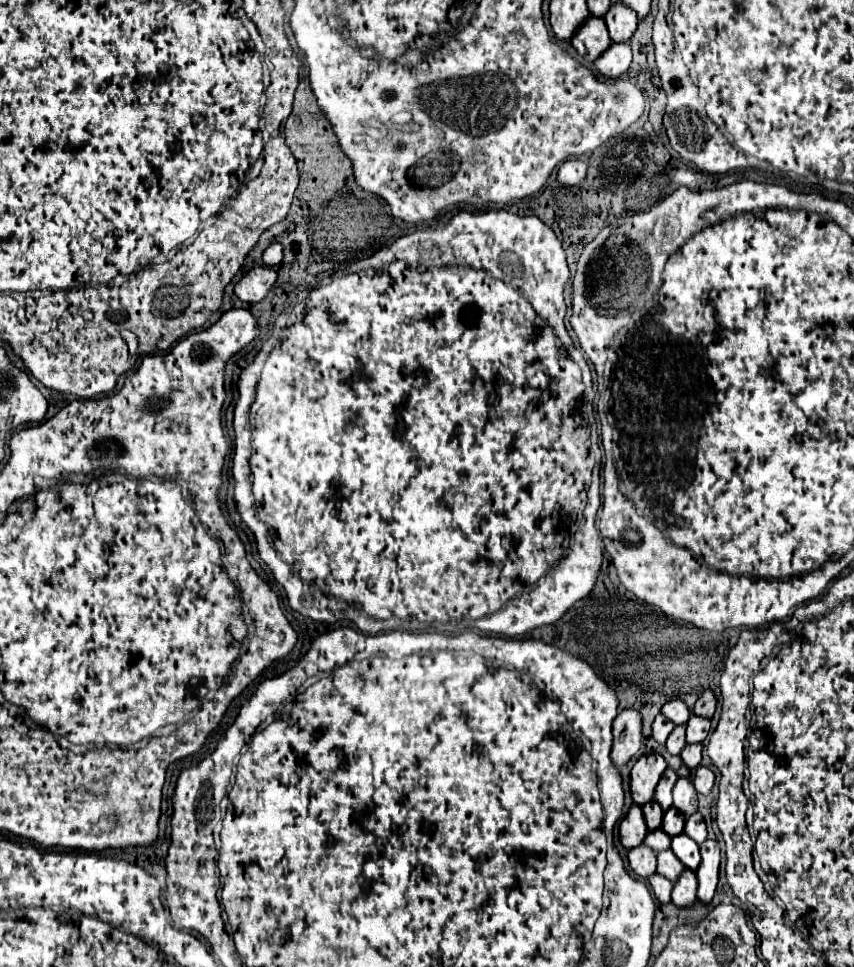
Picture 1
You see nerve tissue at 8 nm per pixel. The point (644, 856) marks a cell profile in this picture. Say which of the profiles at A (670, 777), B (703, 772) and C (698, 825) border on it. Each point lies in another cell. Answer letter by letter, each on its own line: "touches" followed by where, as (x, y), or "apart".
A: apart
B: apart
C: apart

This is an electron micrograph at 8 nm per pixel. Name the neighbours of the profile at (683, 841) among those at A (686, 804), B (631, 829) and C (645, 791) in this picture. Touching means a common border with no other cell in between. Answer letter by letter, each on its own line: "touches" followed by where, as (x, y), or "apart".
A: apart
B: apart
C: apart

